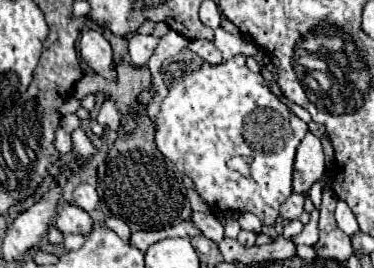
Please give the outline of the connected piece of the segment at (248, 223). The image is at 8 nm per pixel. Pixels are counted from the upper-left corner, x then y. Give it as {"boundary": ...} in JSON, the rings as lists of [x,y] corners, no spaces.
{"boundary":[[[241,214],[239,224],[243,230],[253,230],[253,232],[261,232],[261,226],[263,226],[263,222],[255,214]]]}

